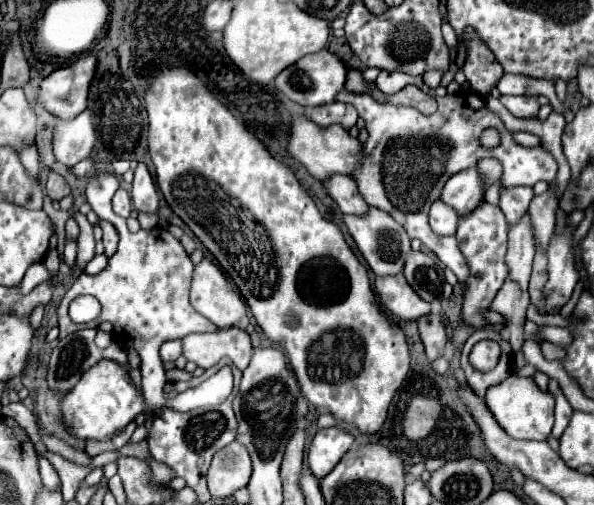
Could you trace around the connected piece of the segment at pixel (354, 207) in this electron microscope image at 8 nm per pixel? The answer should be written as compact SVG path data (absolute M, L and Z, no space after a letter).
M335 174L333 178L323 182L329 196L339 204L343 214L355 214L355 216L365 216L369 212L369 204L363 200L363 196L357 190L357 182L349 176Z

